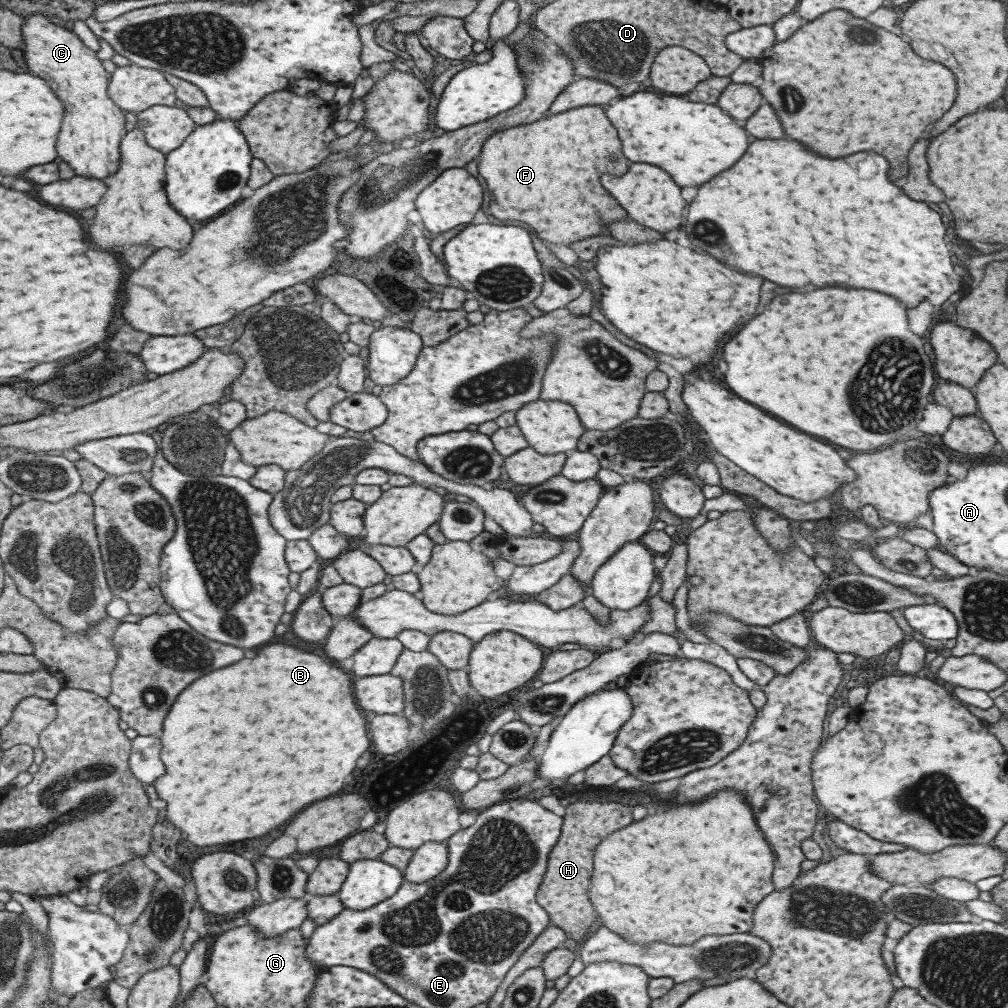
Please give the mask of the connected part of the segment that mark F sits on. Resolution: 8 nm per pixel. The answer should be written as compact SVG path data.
M583 105L569 110L565 110L557 114L549 114L547 118L541 117L539 120L535 120L525 125L517 125L499 132L495 132L492 136L489 136L483 145L481 146L477 164L479 175L485 179L487 185L487 191L489 192L489 209L488 212L497 220L519 220L529 224L539 239L550 242L551 244L569 244L576 240L581 240L587 237L593 237L593 235L601 235L601 232L605 232L605 224L609 224L611 220L619 220L619 218L625 218L625 212L613 202L613 198L605 192L605 188L599 184L599 176L601 174L615 174L615 176L621 176L625 174L629 162L623 158L621 154L621 144L615 136L614 126L609 122L609 119L605 116L605 107L602 105Z

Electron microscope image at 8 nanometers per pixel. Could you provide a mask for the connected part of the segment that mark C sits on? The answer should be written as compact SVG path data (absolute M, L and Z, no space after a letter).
M33 13L20 27L21 49L28 72L43 78L64 108L57 156L67 162L75 174L104 180L117 171L118 145L126 134L124 111L115 106L107 94L109 74L101 67L95 52L83 45L72 32L43 13Z

